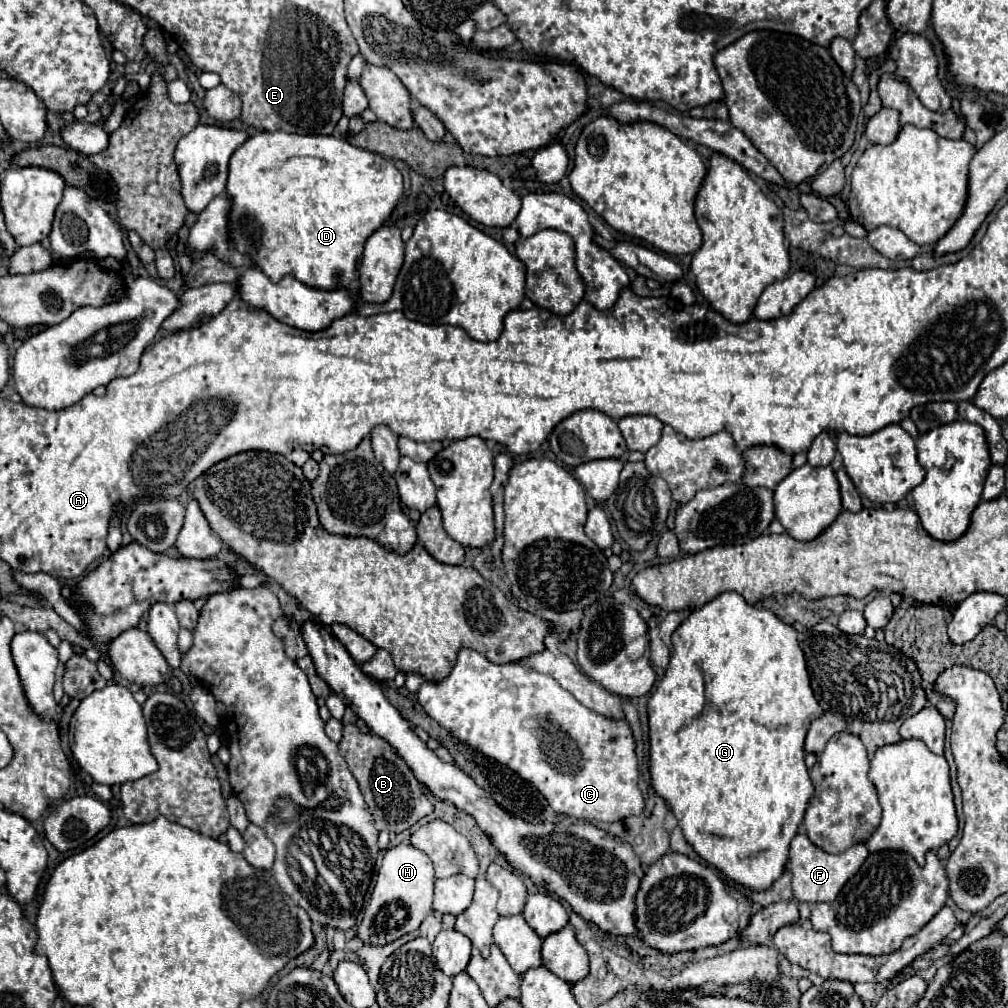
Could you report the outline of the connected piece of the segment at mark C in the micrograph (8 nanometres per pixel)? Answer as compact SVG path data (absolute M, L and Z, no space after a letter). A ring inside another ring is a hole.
M461 649L459 655L457 655L457 663L453 667L453 671L441 681L441 683L431 683L431 681L425 681L417 693L417 701L419 705L425 709L425 713L435 719L441 727L449 729L459 741L475 747L477 751L481 751L483 755L499 761L501 765L507 765L509 769L513 769L517 775L521 775L525 781L533 783L541 795L547 799L549 807L555 811L555 813L561 813L561 815L569 815L569 817L575 817L575 819L581 819L581 821L605 821L605 823L611 823L611 821L619 821L619 819L625 819L629 815L639 815L643 811L643 797L641 797L641 791L637 787L637 777L639 777L639 771L637 771L637 757L635 757L635 741L633 741L633 735L631 735L631 729L627 725L625 719L619 719L619 721L613 721L613 719L607 719L603 715L597 715L593 711L589 711L587 707L583 707L569 691L565 691L551 675L546 675L535 671L535 669L529 669L529 665L521 665L521 663L507 663L507 665L493 665L491 661L487 661L481 653L473 651L473 649Z

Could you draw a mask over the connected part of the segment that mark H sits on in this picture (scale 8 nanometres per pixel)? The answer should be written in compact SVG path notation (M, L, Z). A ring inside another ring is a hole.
M401 843L397 847L387 849L383 855L381 867L377 871L377 883L369 897L369 903L361 911L361 919L357 923L355 935L371 947L387 945L397 941L399 937L419 929L433 903L433 863L429 857L411 847L409 843Z

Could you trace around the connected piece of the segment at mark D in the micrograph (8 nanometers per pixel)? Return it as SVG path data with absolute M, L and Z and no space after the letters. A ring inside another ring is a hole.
M261 131L251 135L233 155L229 161L229 179L227 179L227 195L231 197L231 209L229 209L229 245L233 251L239 251L241 255L249 257L249 261L253 263L251 267L257 267L261 271L265 271L265 275L277 283L281 281L285 275L293 275L295 279L299 279L301 283L309 285L309 287L317 287L317 289L341 289L341 287L349 287L355 279L357 279L357 271L359 271L359 263L363 257L363 245L367 241L367 237L377 231L383 221L391 215L395 203L399 201L399 197L403 195L403 177L401 173L395 169L395 165L387 159L383 159L377 153L353 147L351 143L347 143L345 139L339 139L337 135L293 135L293 133L285 133L285 131Z

